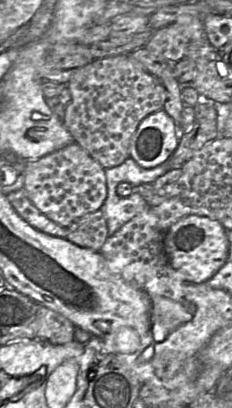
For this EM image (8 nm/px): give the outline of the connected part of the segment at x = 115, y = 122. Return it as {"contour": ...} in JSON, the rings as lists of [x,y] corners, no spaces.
{"contour":[[[128,55],[93,60],[77,69],[66,87],[71,93],[71,100],[65,107],[63,124],[74,141],[105,169],[119,166],[130,157],[130,141],[140,122],[148,115],[163,109],[165,102],[165,89],[160,80],[143,70],[140,64],[134,64]]]}

